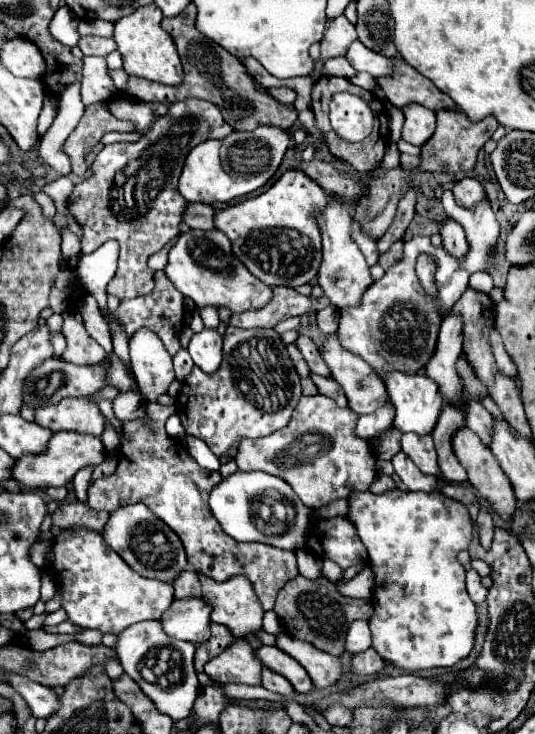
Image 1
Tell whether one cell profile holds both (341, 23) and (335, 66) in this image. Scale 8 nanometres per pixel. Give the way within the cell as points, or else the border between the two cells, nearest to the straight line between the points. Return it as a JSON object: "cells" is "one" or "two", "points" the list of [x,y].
{"cells":"two","points":[[314,72],[322,72],[322,70],[324,70],[324,64],[325,61],[327,61],[327,59],[339,55],[345,56]]}

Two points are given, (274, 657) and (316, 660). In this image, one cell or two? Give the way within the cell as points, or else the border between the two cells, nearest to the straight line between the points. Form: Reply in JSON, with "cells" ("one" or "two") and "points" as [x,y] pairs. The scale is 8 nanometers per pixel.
{"cells":"two","points":[[276,646],[281,651],[285,651],[287,655],[293,657],[295,661],[298,661],[305,668],[314,687]]}

